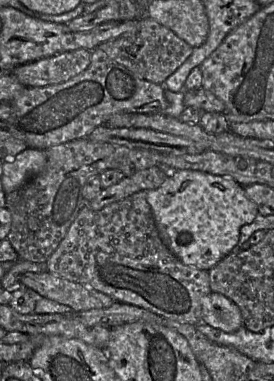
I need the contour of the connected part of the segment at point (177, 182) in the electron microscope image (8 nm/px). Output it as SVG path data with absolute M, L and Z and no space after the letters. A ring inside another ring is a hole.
M180 169L180 170L168 171L165 181L158 188L147 191L146 200L151 208L151 212L153 215L156 228L165 246L183 264L187 266L195 267L200 270L206 270L206 271L211 269L220 260L222 260L225 256L227 256L228 254L232 252L232 250L235 248L239 240L240 228L245 224L251 223L258 213L258 209L255 203L252 202L246 196L243 186L238 184L234 179L226 177L226 176L214 175L214 174L210 174L207 172L191 170L191 169Z

